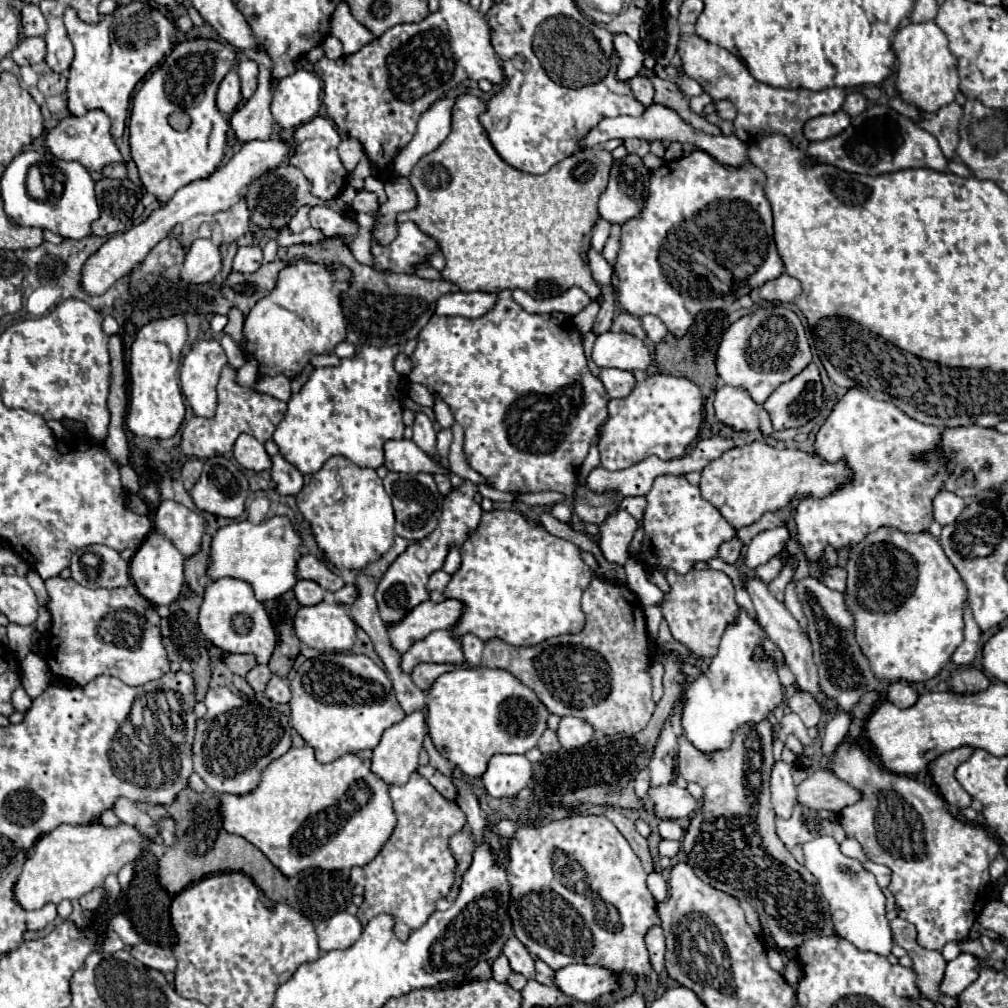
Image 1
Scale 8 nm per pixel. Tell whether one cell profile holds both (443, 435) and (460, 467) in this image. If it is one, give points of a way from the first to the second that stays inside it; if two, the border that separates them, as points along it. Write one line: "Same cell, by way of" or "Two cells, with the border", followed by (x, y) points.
Two cells, with the border (445, 460), (449, 455), (449, 450), (453, 442), (453, 431), (451, 429)

